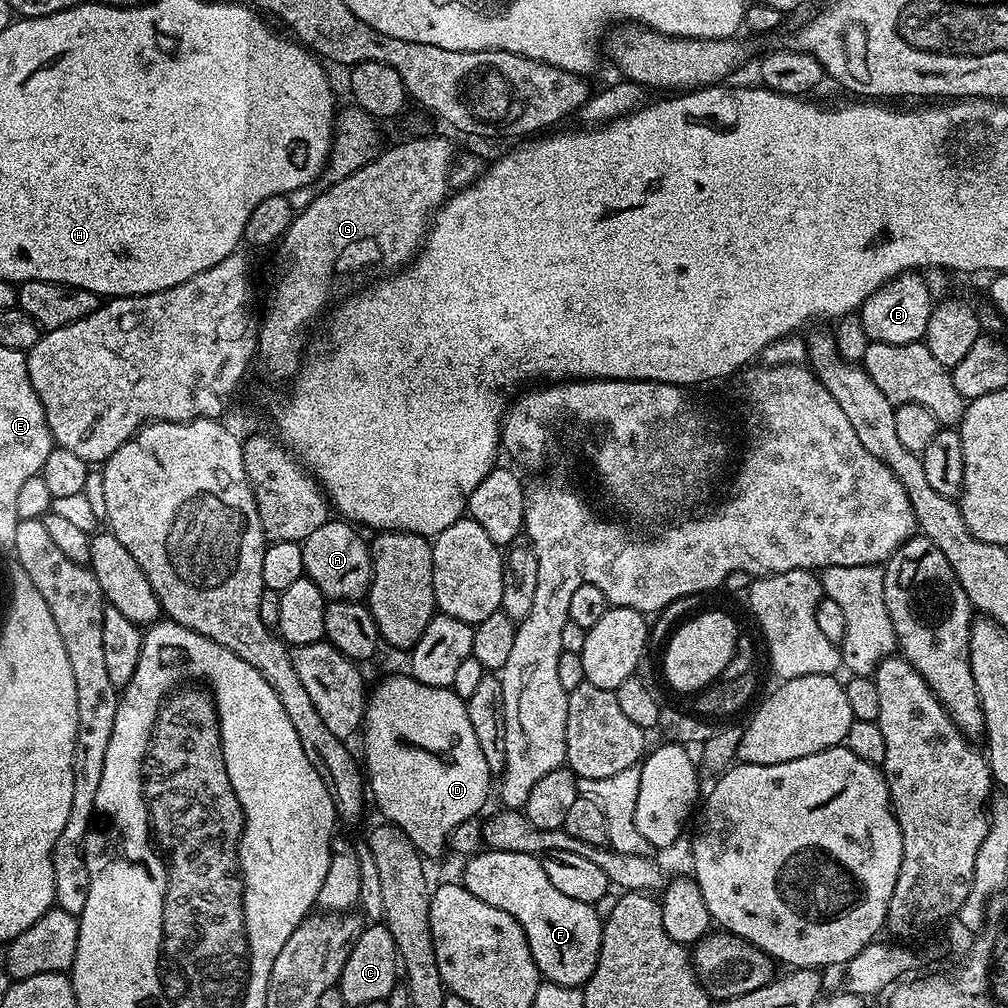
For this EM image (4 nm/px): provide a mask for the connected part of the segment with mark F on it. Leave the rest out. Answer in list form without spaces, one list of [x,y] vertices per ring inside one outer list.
[[[481,850],[463,861],[464,877],[462,883],[474,898],[482,898],[489,906],[498,906],[498,910],[506,910],[510,918],[522,926],[526,934],[526,942],[530,942],[530,954],[534,954],[534,962],[538,966],[541,977],[547,983],[561,984],[567,988],[580,988],[588,983],[598,966],[598,954],[602,946],[602,930],[604,921],[593,905],[582,902],[578,898],[570,898],[556,889],[546,878],[546,870],[542,870],[540,856],[531,856],[521,852],[506,850]]]

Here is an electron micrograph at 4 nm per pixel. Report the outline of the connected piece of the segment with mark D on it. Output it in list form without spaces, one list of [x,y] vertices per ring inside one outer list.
[[[410,674],[388,676],[376,689],[371,689],[366,700],[362,737],[364,752],[362,764],[366,769],[366,788],[376,799],[376,808],[389,824],[398,826],[420,855],[425,858],[440,856],[444,843],[462,822],[479,817],[488,791],[493,791],[494,774],[486,764],[486,757],[478,746],[477,735],[470,726],[466,702],[451,688],[435,688],[418,682]]]

